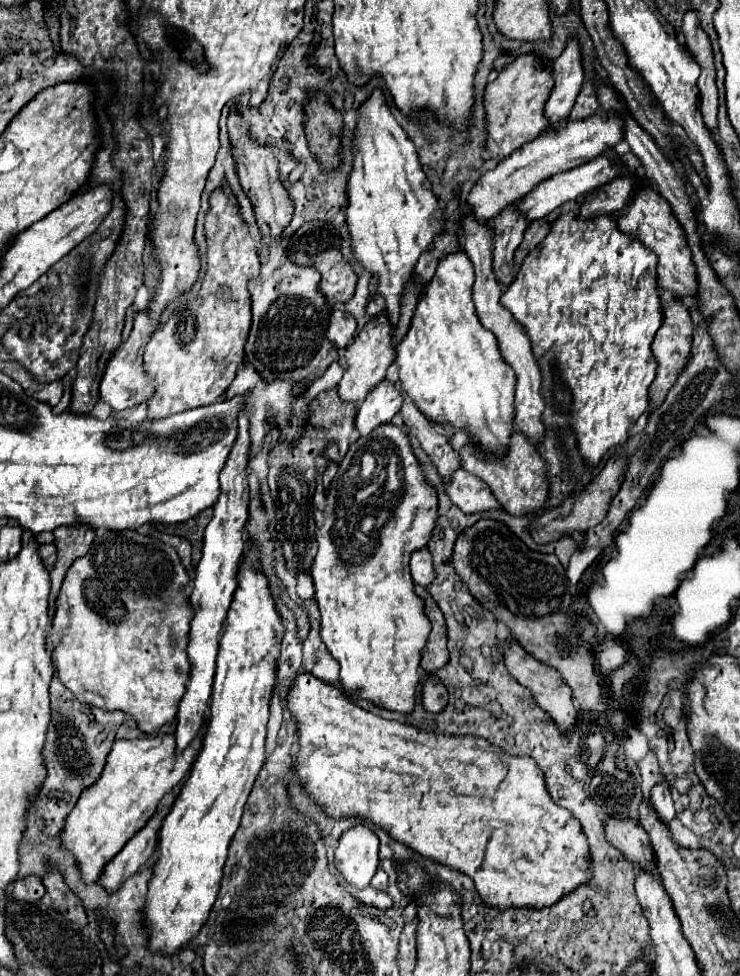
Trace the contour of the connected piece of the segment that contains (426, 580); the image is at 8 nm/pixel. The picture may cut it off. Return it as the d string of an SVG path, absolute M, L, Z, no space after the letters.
M422 549L422 551L416 551L410 559L410 575L412 575L412 581L422 585L422 587L428 587L434 577L436 577L436 571L434 571L434 565L432 565L432 555L428 549Z

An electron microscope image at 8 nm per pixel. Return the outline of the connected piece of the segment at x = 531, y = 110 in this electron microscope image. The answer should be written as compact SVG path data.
M528 53L506 65L496 79L498 81L488 83L484 95L488 132L486 151L492 155L492 159L506 159L510 153L534 141L542 131L546 131L548 123L544 117L544 103L552 93L554 77L552 69L538 55Z

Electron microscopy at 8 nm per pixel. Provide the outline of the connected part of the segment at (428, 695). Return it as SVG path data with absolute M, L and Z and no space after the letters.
M426 675L424 677L424 697L422 697L424 709L428 713L440 713L446 707L446 699L448 699L446 687L434 675Z

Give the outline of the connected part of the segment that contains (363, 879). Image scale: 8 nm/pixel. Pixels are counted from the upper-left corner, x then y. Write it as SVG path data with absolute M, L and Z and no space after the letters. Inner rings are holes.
M354 825L342 833L336 849L336 869L358 889L370 885L378 867L378 837L366 825Z

